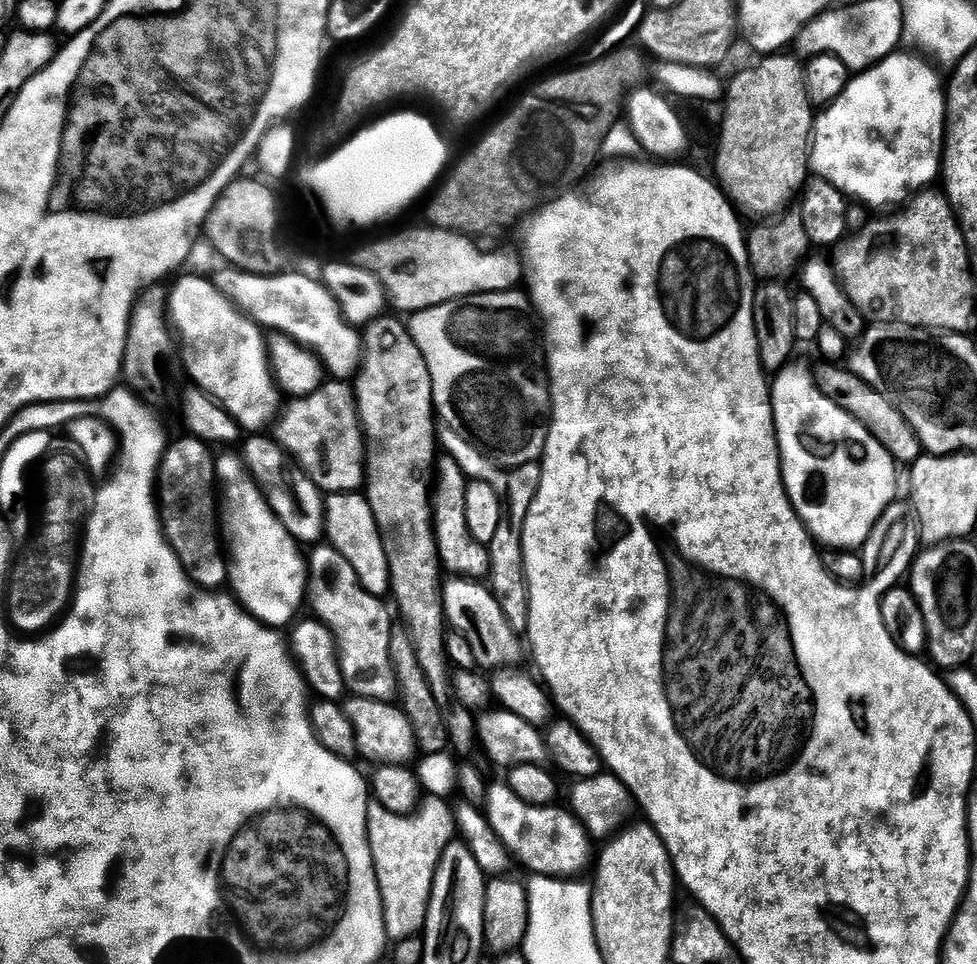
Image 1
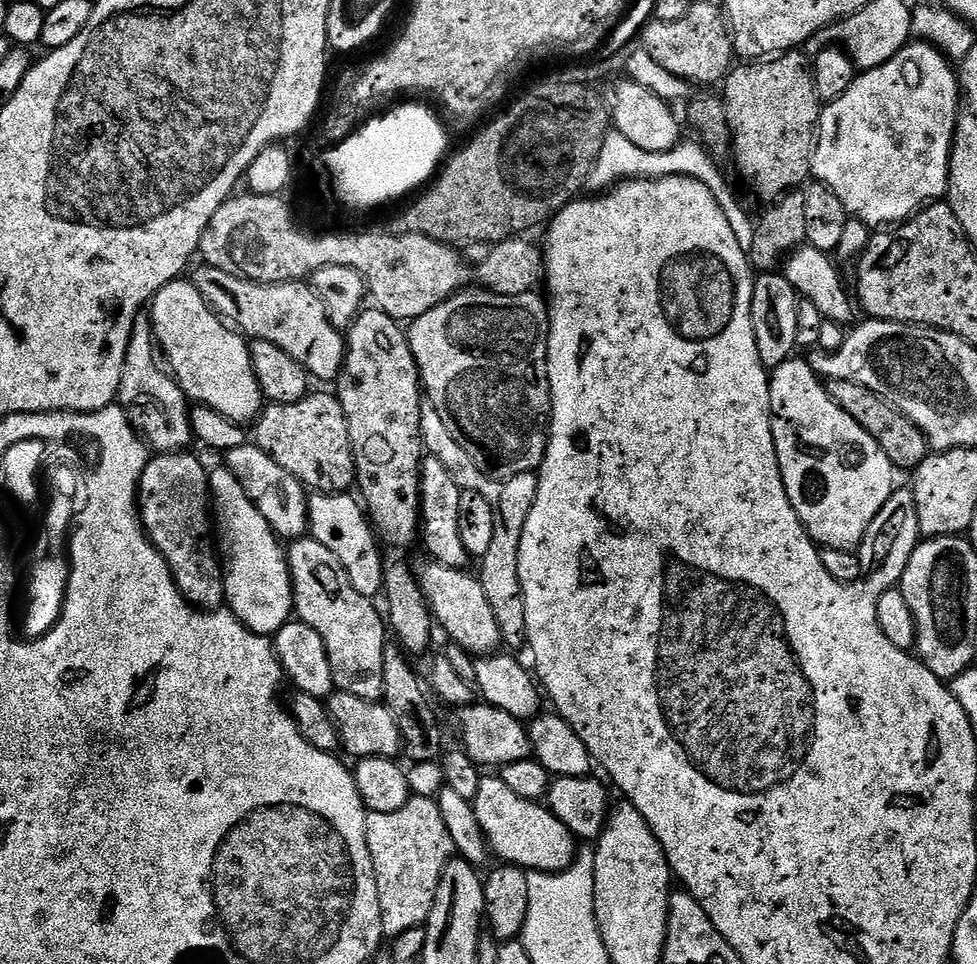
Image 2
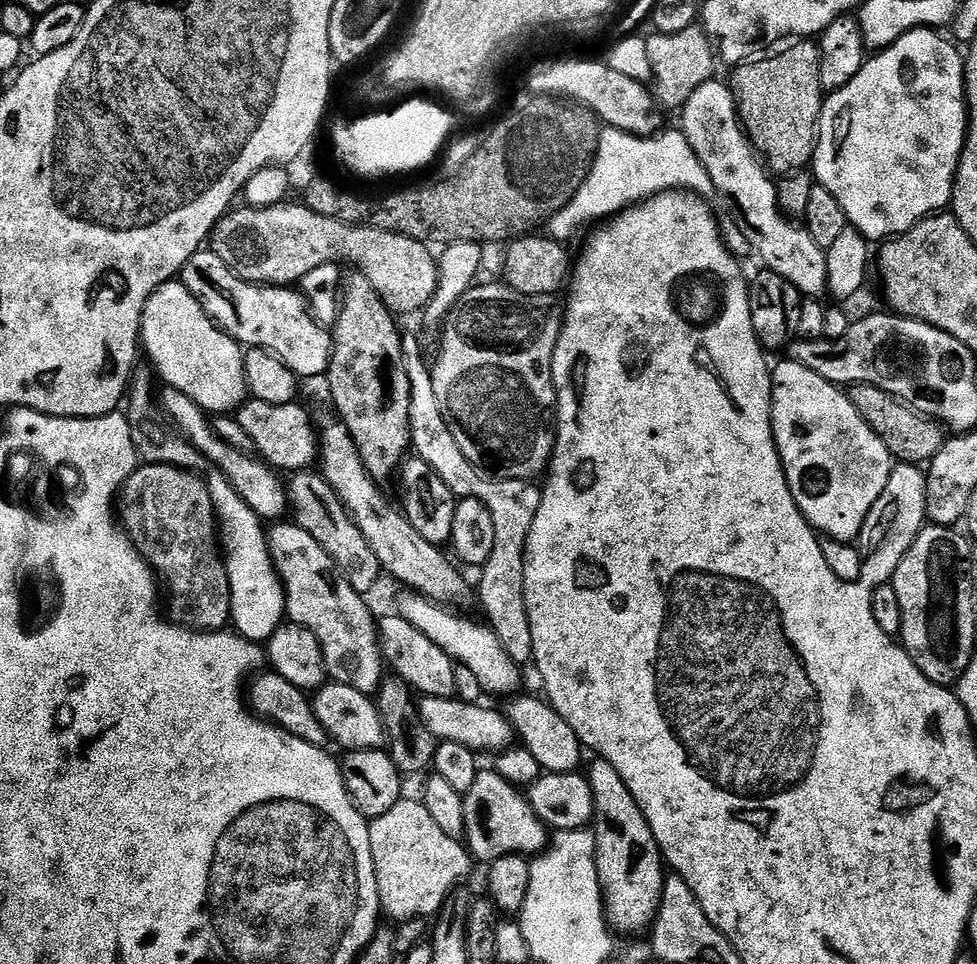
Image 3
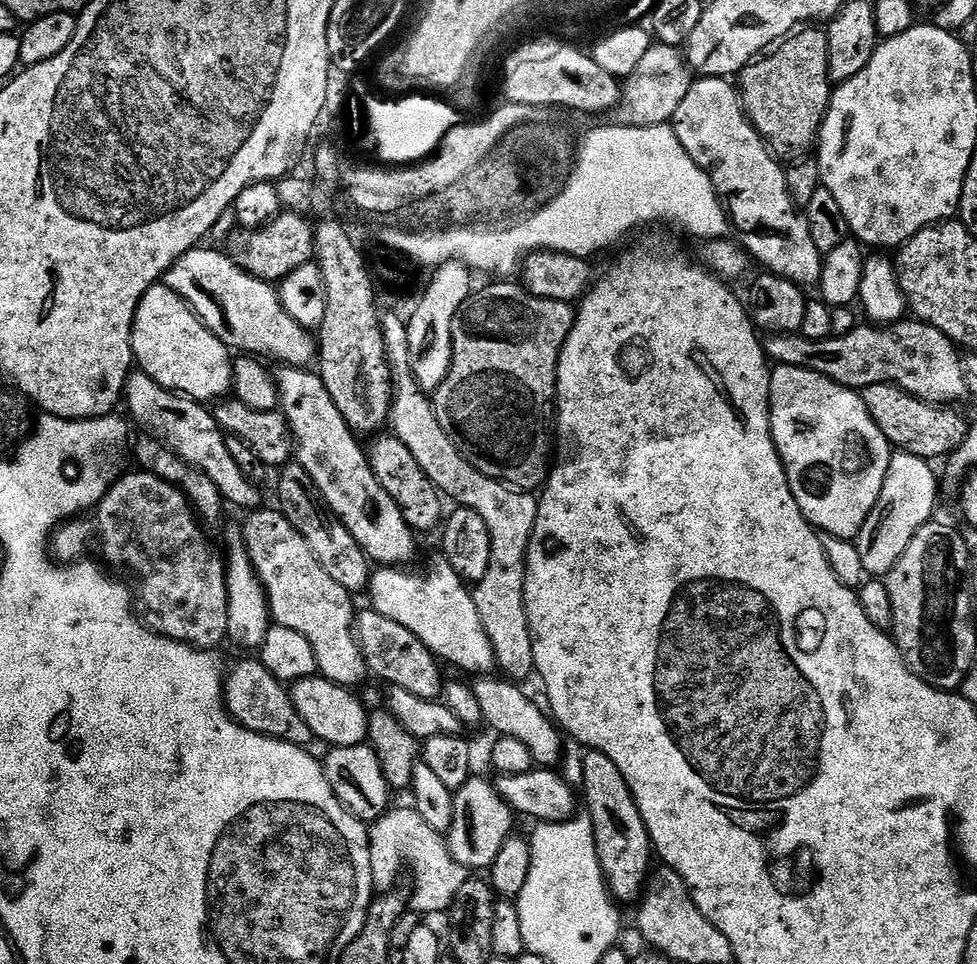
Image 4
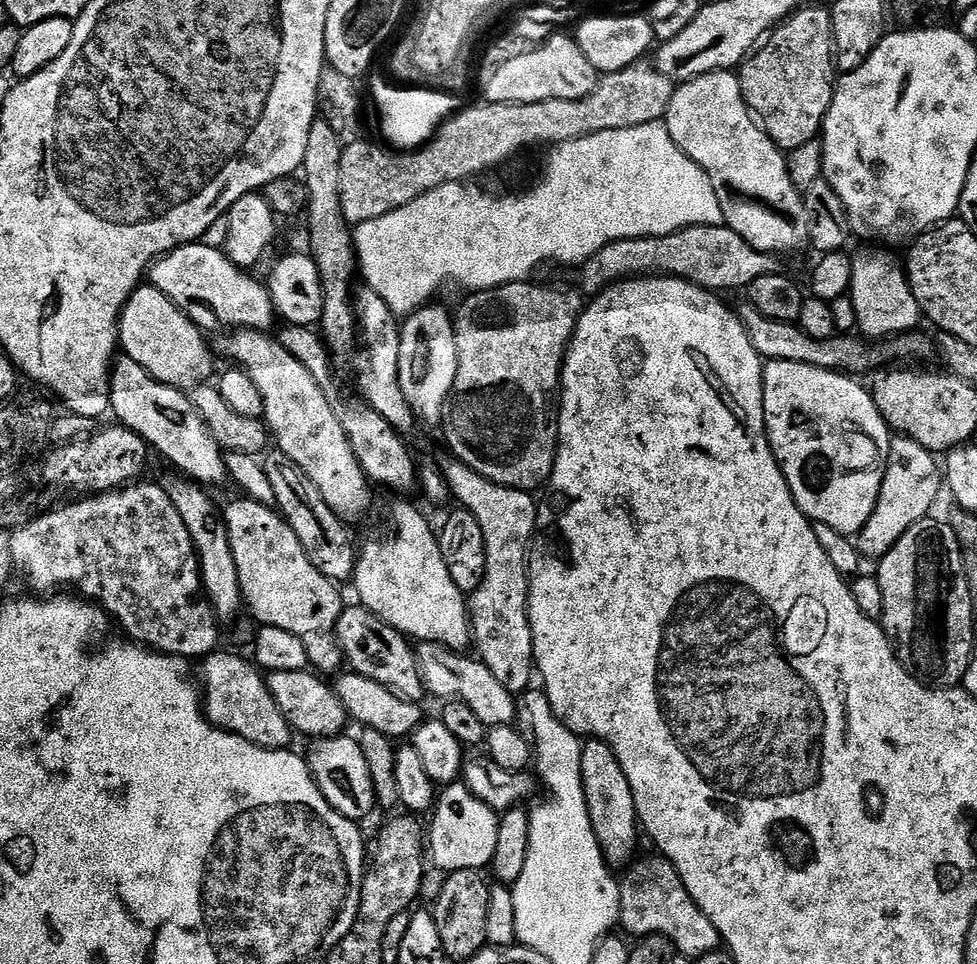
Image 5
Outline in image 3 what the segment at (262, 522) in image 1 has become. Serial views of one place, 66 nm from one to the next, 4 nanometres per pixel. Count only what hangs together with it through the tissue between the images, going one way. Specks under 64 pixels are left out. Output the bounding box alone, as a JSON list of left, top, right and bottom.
[206,470,285,642]

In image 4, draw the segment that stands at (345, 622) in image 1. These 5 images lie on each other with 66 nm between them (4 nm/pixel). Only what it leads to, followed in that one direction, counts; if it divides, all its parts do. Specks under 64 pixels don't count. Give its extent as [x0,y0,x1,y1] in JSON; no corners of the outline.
[242,507,369,686]

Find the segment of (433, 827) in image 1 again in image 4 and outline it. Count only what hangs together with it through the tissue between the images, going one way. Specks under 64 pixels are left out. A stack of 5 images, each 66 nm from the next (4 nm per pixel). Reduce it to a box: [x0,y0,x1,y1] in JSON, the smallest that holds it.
[369,807,472,916]

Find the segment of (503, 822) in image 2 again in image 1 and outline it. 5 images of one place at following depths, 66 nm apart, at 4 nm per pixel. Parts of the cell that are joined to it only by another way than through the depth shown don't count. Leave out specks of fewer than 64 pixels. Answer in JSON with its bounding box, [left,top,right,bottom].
[486,782,593,878]

